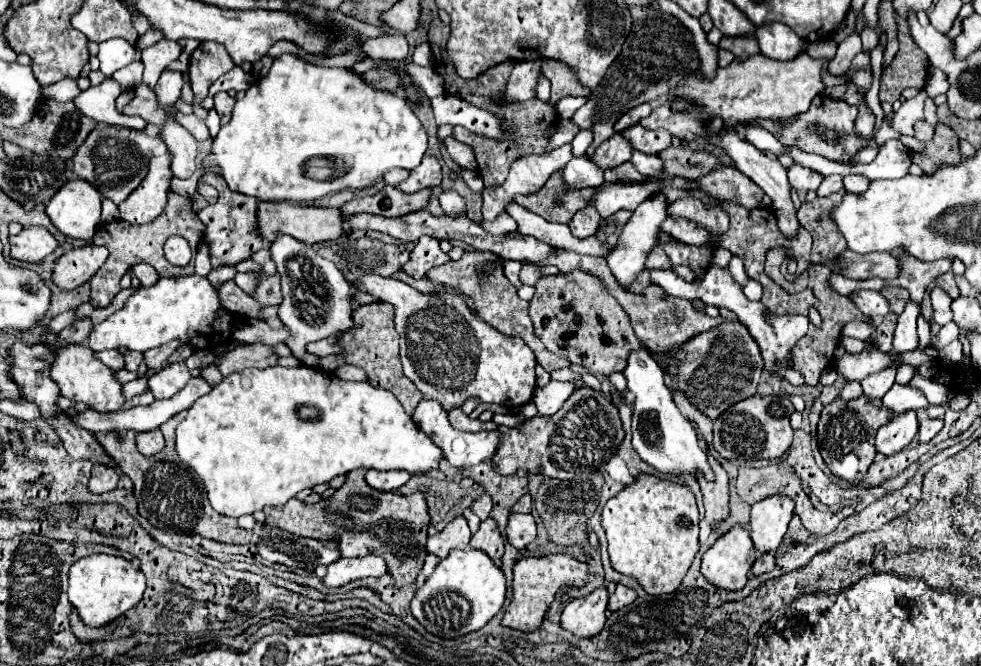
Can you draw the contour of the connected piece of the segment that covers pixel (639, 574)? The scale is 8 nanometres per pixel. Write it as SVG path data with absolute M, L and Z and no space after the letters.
M640 475L630 487L612 497L602 511L608 553L614 571L634 577L648 595L670 595L690 569L698 543L698 507L694 495L670 479Z

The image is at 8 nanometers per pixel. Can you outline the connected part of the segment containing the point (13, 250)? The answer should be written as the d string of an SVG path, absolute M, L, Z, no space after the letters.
M28 227L10 237L10 257L22 263L40 263L56 247L58 241L44 227Z

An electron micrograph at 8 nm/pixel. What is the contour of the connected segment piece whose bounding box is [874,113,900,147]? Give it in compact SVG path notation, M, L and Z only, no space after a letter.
M884 113L884 119L882 119L882 125L876 129L874 133L874 141L882 147L886 141L890 139L900 139L900 133L898 131L892 131L892 113Z

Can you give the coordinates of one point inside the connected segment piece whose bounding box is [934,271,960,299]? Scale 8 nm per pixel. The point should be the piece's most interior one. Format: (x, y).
(946, 281)

